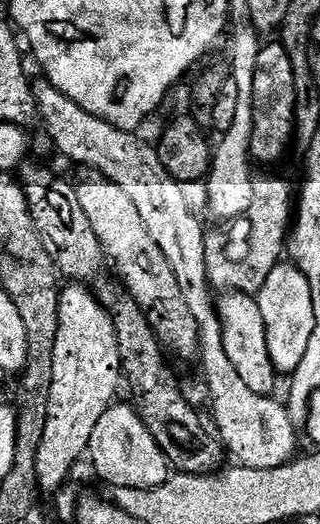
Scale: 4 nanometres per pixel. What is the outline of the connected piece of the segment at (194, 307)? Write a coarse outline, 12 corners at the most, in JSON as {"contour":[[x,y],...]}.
{"contour":[[33,88],[55,151],[122,188],[198,325],[213,429],[237,465],[287,465],[287,407],[224,352],[207,231],[157,149]]}

